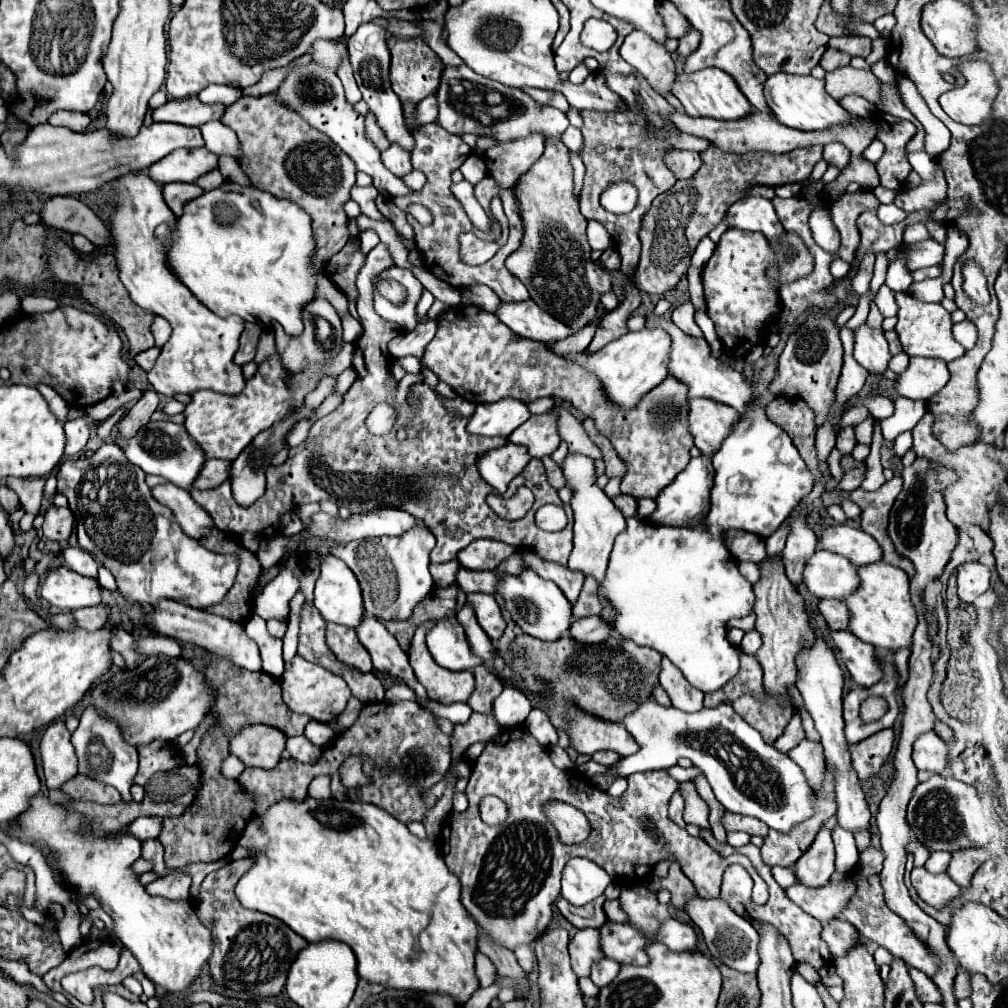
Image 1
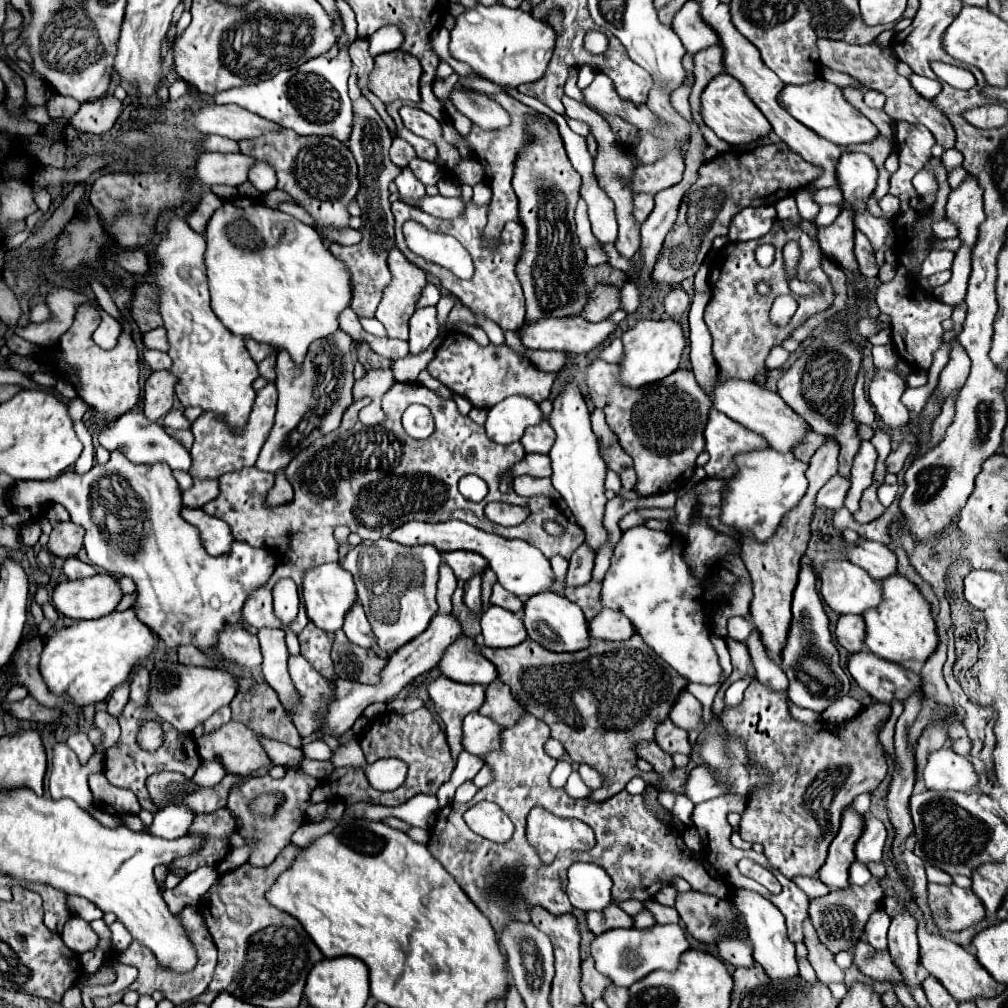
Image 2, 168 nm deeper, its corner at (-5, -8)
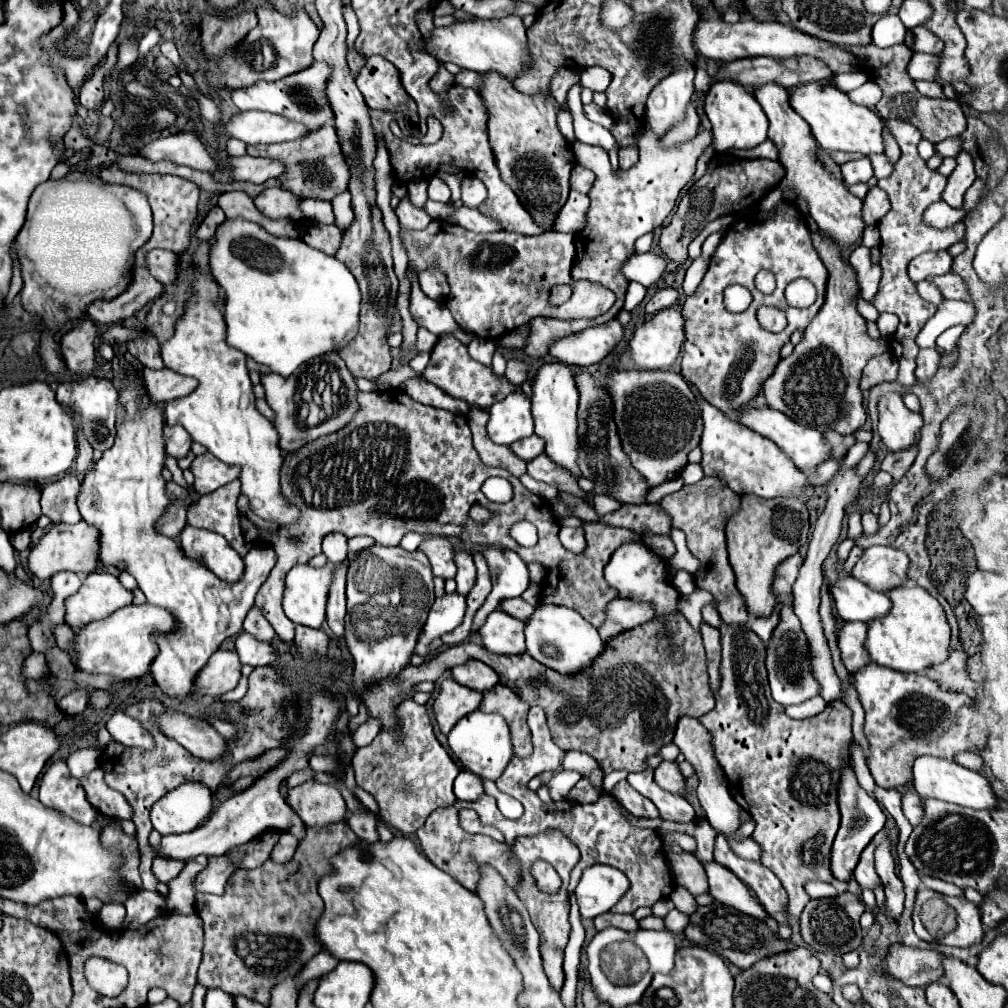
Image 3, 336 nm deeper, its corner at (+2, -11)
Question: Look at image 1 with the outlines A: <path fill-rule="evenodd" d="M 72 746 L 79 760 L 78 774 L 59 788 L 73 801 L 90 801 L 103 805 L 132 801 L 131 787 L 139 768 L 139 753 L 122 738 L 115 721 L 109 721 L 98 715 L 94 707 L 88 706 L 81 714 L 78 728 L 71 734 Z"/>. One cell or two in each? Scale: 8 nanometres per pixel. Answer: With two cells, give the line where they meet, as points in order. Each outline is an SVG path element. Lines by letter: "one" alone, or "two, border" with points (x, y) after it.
A: two, border (78, 774), (85, 774), (105, 784), (109, 784), (119, 793), (123, 800)

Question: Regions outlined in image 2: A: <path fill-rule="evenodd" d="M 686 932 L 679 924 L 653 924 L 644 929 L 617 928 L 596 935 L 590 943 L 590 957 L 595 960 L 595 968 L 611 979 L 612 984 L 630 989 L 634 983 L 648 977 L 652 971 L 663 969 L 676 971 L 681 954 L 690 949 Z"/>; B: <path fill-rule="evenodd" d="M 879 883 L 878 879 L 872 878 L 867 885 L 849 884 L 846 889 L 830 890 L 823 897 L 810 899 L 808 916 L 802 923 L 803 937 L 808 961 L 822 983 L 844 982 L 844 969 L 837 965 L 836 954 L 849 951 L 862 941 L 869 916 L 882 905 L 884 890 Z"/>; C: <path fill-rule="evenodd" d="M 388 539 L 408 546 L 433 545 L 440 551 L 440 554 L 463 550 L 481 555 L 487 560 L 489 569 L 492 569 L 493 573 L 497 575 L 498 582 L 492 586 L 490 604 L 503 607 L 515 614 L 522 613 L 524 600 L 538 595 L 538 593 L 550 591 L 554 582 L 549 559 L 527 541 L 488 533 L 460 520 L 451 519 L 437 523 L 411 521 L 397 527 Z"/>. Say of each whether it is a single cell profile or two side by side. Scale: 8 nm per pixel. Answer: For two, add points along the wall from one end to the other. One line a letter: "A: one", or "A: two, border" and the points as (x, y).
A: one
B: two, border (808, 916), (819, 940), (835, 954)
C: two, border (498, 581), (504, 588), (523, 600)

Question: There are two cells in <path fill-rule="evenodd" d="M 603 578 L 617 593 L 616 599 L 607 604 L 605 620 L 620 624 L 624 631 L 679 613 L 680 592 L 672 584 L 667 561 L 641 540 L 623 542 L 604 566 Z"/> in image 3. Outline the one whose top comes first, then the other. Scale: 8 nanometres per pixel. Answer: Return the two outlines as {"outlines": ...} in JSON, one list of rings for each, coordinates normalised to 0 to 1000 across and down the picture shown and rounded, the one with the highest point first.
{"outlines":[[[[636,536],[618,538],[599,562],[598,573],[603,582],[611,586],[613,594],[643,599],[650,615],[658,616],[658,613],[674,608],[675,587],[667,579],[662,557]]],[[[611,592],[602,599],[600,615],[607,615],[622,626],[648,615],[648,605],[641,598],[628,598],[628,595]]]]}

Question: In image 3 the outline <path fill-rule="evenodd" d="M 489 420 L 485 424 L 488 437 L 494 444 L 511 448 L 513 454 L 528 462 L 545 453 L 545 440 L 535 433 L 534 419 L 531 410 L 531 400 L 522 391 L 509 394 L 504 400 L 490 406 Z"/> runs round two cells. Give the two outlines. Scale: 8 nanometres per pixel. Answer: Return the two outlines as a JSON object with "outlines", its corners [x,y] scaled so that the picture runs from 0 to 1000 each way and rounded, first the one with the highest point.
{"outlines":[[[[518,388],[488,401],[483,410],[485,417],[481,425],[492,441],[506,443],[508,439],[531,431],[527,397]]],[[[531,430],[525,433],[525,435],[520,435],[508,439],[505,444],[507,444],[511,452],[524,458],[532,454],[532,452],[541,449],[541,437],[537,436],[536,433],[533,433]]]]}

